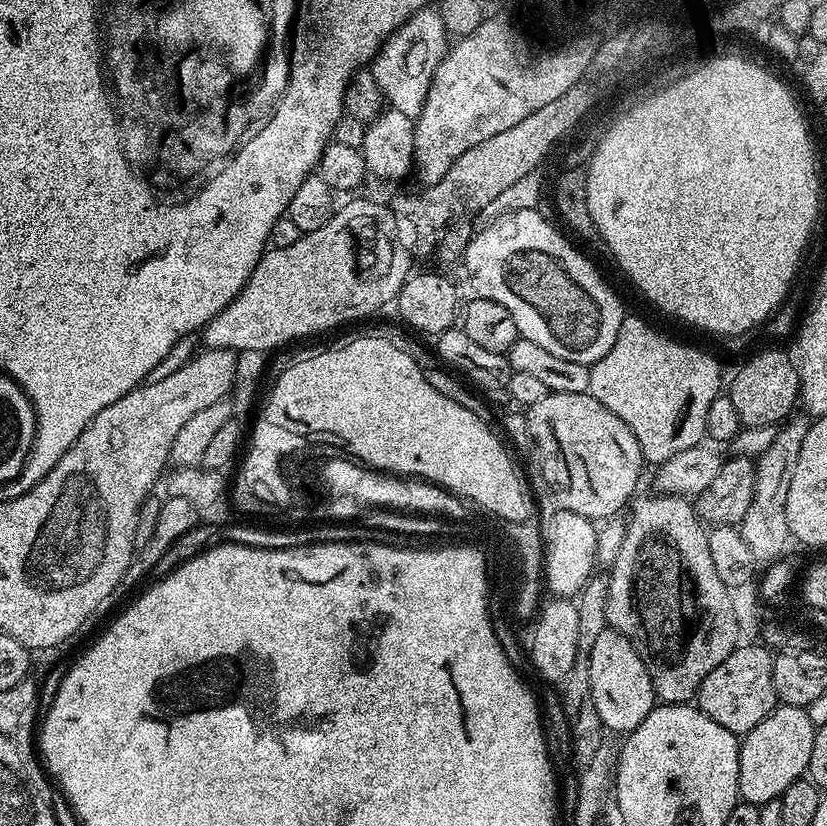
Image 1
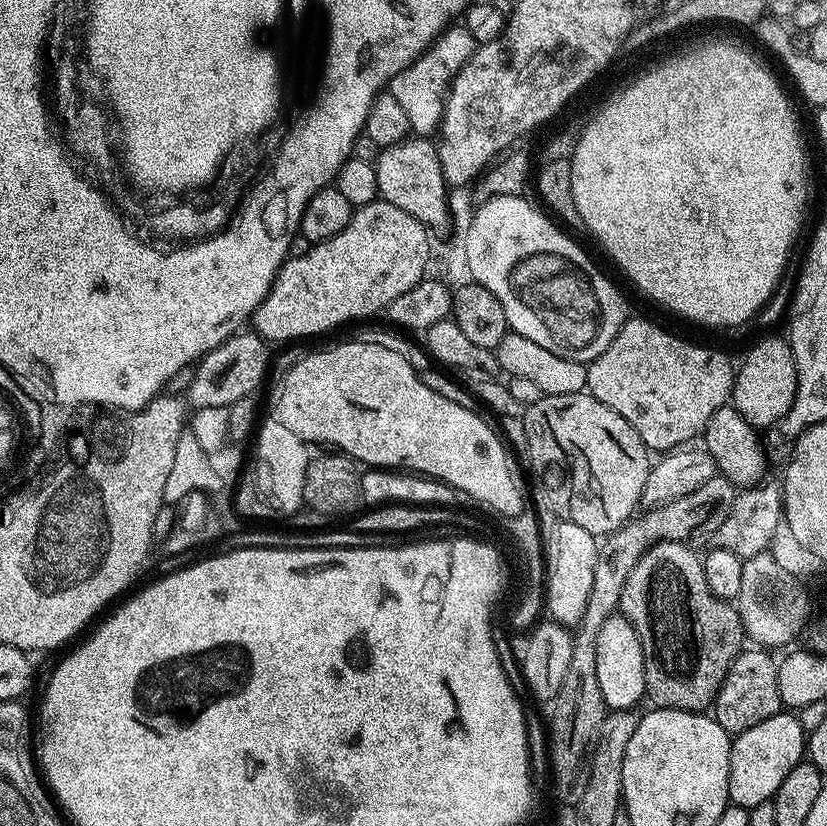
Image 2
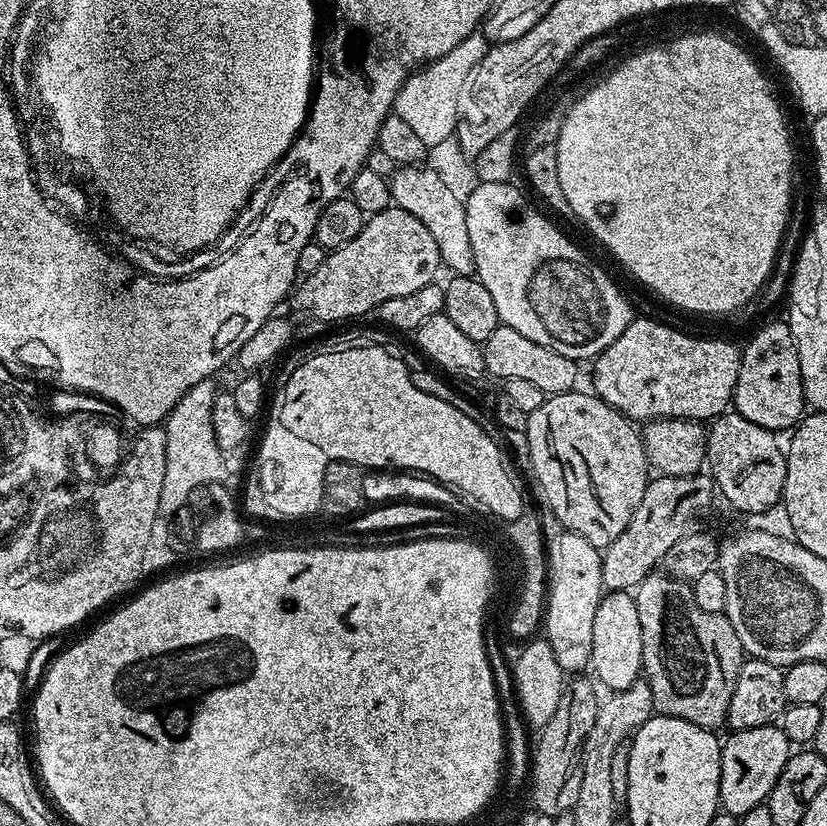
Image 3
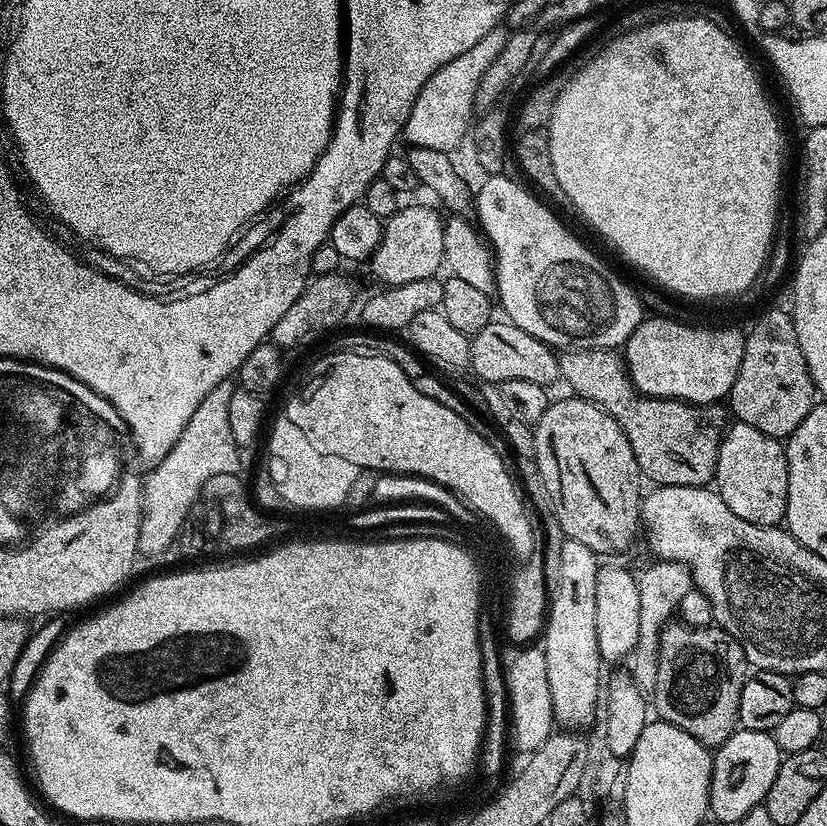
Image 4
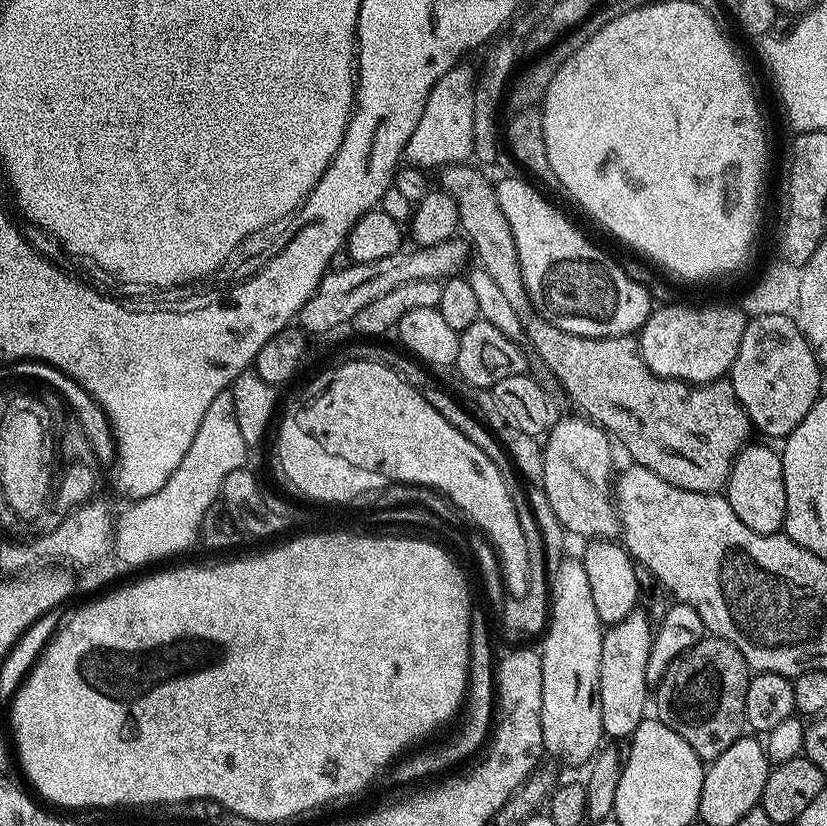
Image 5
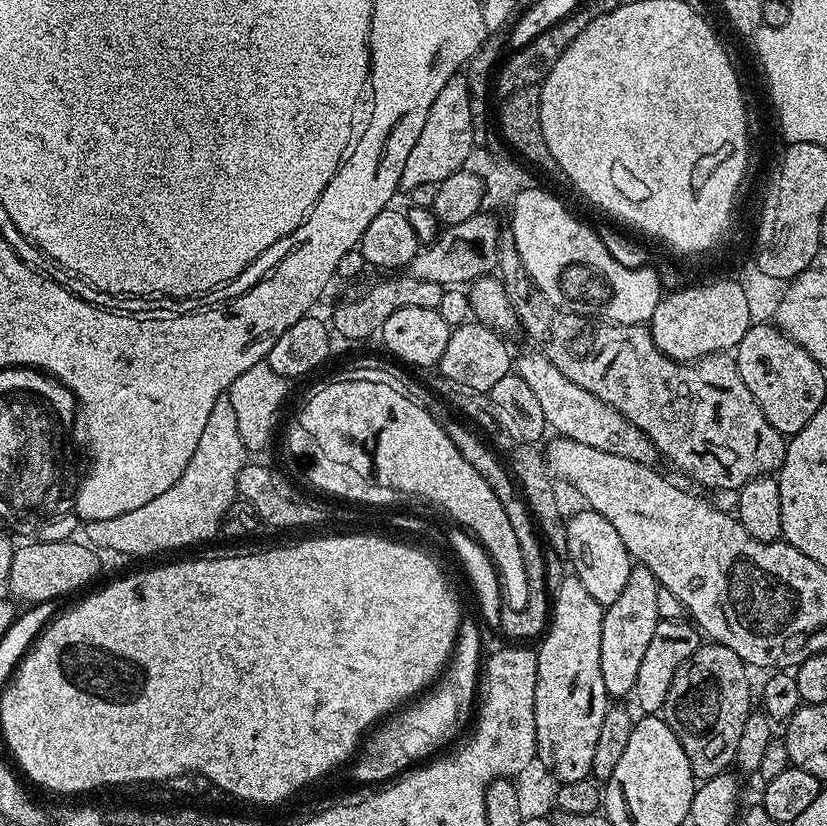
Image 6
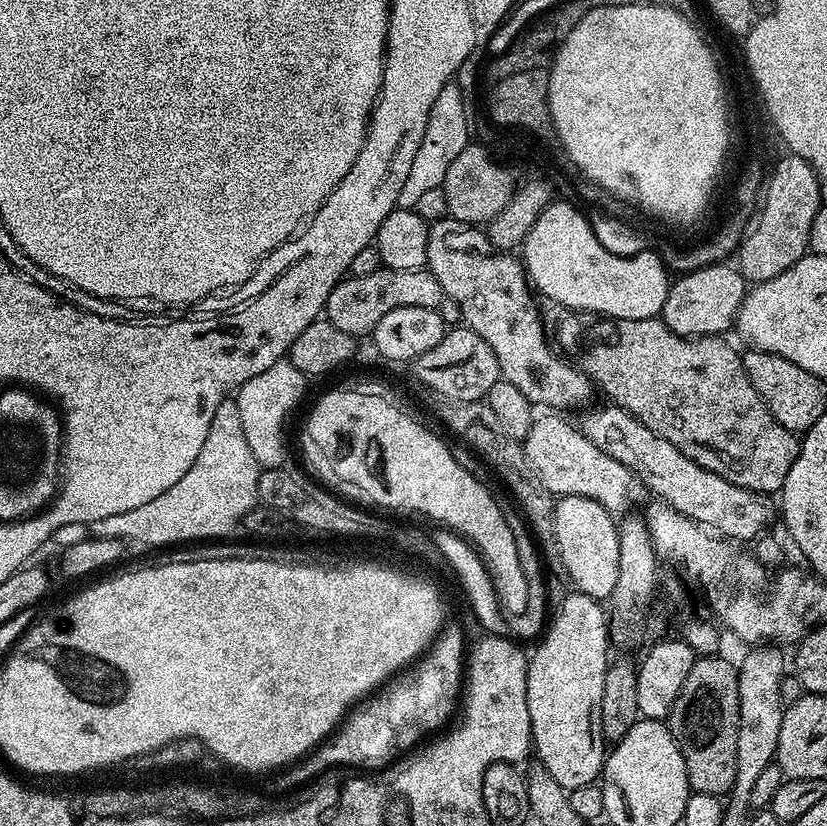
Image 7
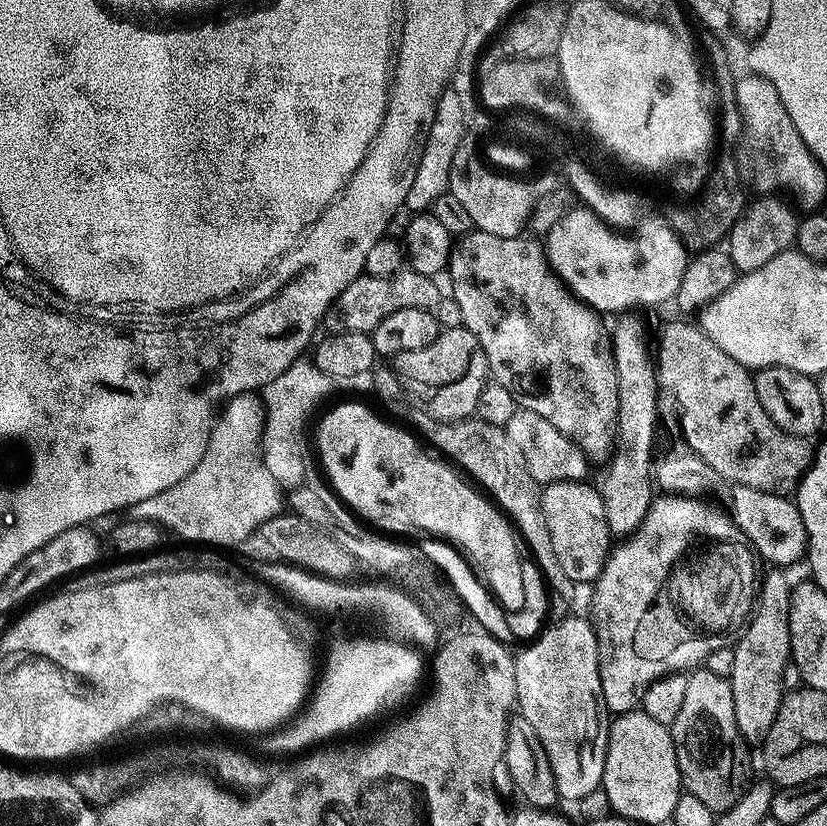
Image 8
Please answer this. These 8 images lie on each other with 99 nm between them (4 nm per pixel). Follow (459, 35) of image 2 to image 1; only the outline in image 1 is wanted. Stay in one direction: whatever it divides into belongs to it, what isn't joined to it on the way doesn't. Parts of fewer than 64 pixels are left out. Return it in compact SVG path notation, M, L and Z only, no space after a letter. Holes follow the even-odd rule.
M429 6L414 13L384 43L376 59L370 65L370 70L378 82L380 93L383 94L385 101L393 109L413 118L422 114L423 104L428 100L428 91L432 85L434 74L449 47L450 33L435 7Z

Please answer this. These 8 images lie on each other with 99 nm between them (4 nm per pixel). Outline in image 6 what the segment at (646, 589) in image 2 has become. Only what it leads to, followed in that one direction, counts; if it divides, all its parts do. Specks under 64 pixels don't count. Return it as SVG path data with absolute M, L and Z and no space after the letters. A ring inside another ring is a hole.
M704 642L690 659L678 666L678 674L674 674L662 718L674 730L682 750L686 750L690 770L697 781L714 778L735 765L738 738L742 738L742 726L746 726L746 718L754 708L754 684L752 688L748 672L749 665L730 646Z

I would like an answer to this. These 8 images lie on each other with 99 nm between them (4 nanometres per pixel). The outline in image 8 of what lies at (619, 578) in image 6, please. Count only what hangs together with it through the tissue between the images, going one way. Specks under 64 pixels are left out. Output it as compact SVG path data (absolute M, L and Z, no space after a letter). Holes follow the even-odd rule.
M563 480L557 484L547 485L542 492L542 510L544 522L550 530L550 538L554 542L554 554L558 558L558 566L566 570L568 577L577 585L591 585L600 577L610 555L610 533L606 522L604 497L599 487L591 488L591 483L582 480Z

